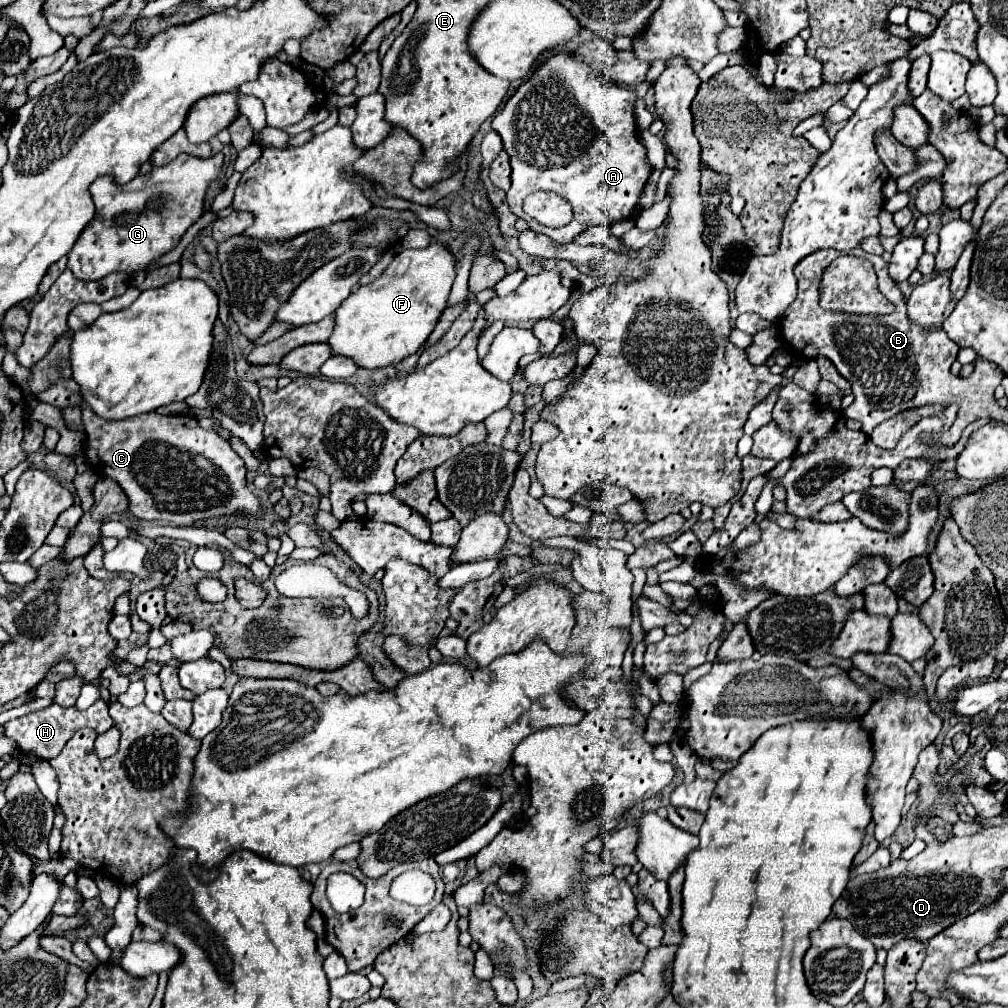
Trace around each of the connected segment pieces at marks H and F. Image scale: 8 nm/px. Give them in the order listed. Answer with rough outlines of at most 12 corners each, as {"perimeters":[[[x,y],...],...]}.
{"perimeters":[[[108,705],[50,707],[4,723],[22,753],[56,757],[80,727],[106,733]],[[404,249],[334,311],[332,355],[384,369],[426,343],[456,275]]]}

